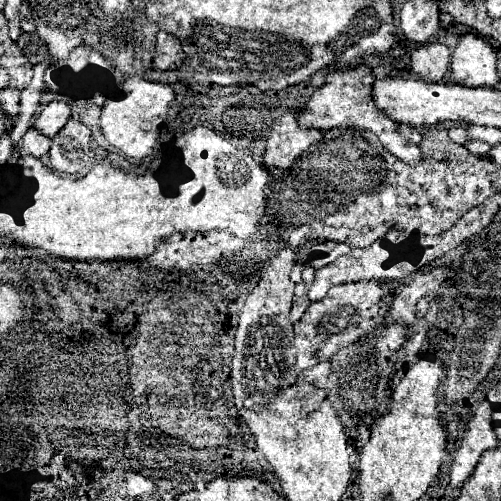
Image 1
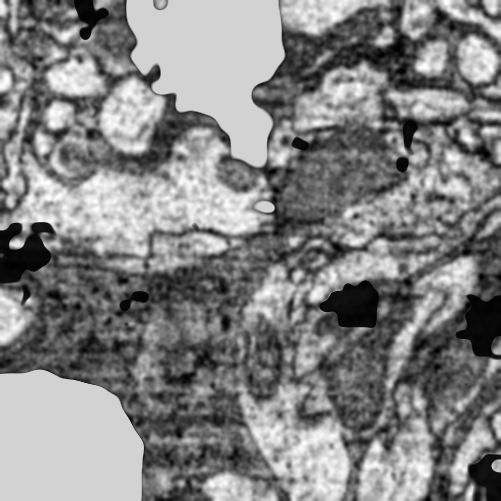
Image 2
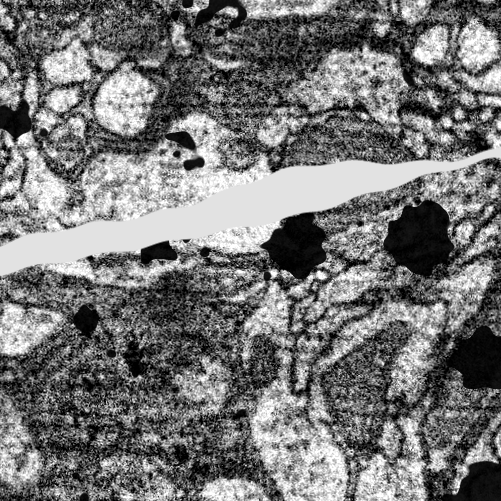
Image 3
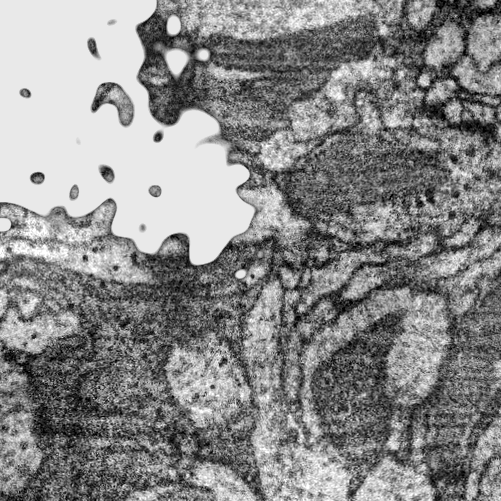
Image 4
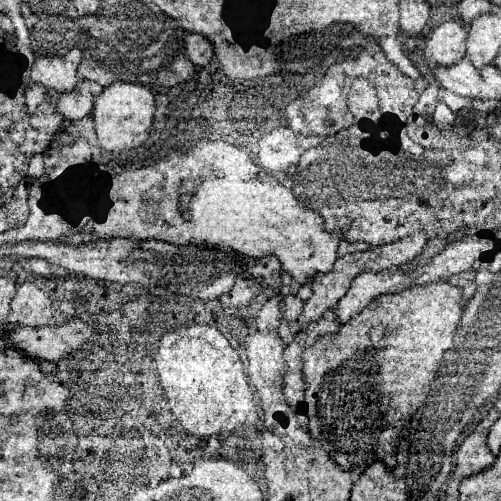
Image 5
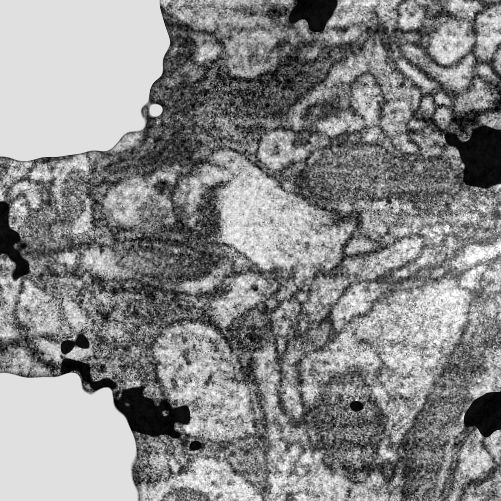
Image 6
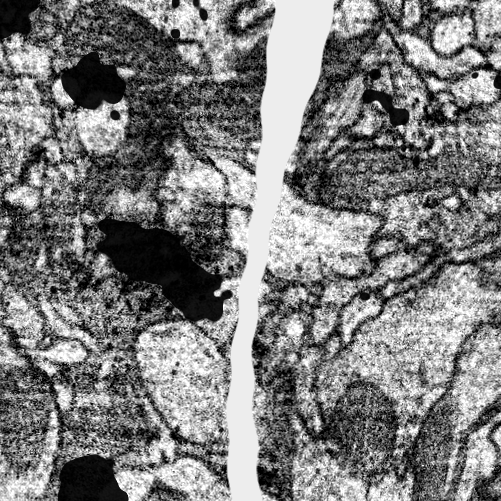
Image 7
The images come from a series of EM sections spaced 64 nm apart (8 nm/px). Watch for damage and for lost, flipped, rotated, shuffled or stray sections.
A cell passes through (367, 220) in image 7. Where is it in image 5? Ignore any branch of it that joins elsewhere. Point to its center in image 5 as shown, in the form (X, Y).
(249, 211)

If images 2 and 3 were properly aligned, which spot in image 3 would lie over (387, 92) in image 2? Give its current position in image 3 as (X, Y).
(385, 81)

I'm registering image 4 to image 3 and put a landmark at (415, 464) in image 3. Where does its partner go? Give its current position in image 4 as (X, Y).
(428, 449)

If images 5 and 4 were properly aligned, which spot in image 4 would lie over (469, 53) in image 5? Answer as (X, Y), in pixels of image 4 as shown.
(474, 47)

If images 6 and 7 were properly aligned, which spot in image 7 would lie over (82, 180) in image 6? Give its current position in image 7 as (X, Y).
(71, 180)

